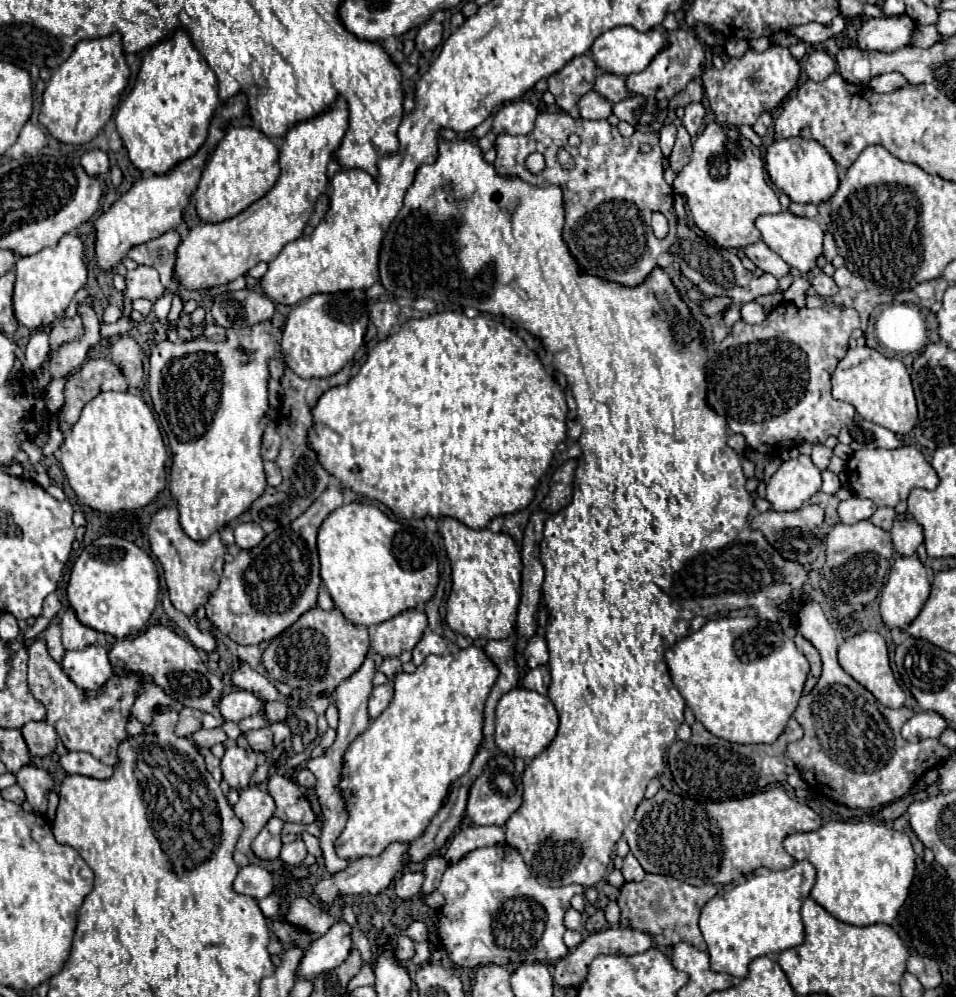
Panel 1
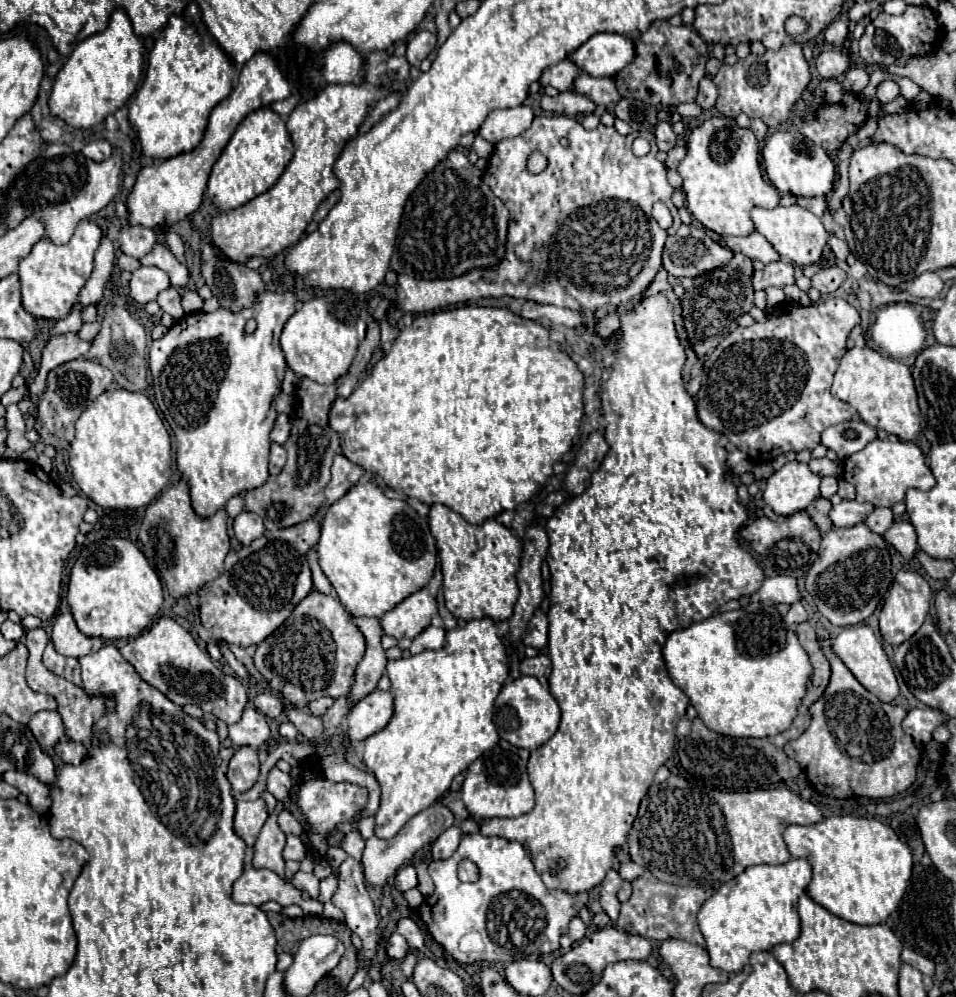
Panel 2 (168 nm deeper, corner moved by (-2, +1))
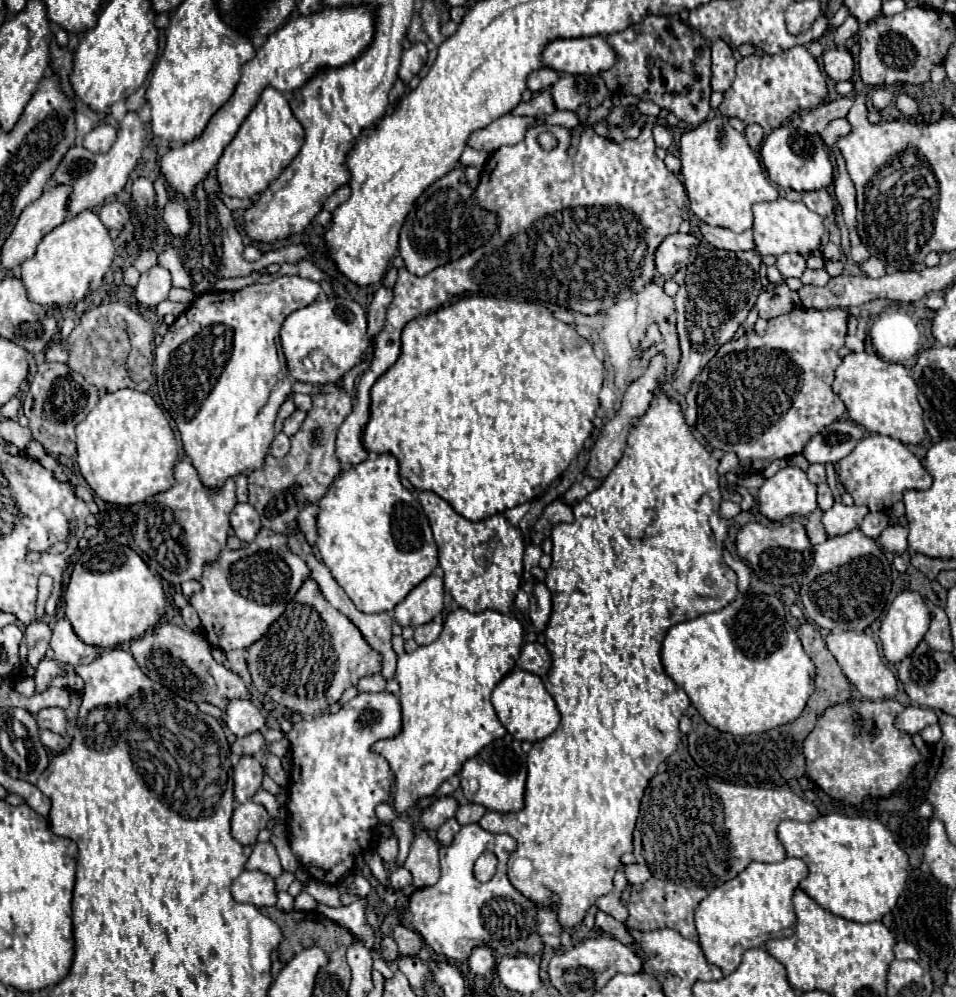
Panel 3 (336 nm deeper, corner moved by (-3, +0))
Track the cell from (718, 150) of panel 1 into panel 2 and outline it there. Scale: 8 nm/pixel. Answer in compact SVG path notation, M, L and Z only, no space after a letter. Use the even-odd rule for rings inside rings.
M712 117L696 127L688 137L688 153L678 165L684 179L688 211L710 231L718 235L748 237L754 231L750 211L754 207L774 209L780 201L776 187L762 177L758 139L750 129L742 129L734 119Z

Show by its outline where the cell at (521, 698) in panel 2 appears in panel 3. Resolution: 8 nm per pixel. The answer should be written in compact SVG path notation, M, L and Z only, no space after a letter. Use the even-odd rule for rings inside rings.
M511 670L493 690L491 694L493 708L501 720L501 724L517 738L517 740L529 740L537 742L553 734L553 730L559 726L559 710L555 706L553 696L545 690L543 680L531 672L525 670Z

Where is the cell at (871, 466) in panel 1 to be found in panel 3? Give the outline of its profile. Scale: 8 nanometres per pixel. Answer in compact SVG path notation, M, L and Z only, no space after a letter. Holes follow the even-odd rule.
M883 434L865 436L849 456L835 462L835 474L845 490L853 496L855 504L865 504L869 512L889 510L903 498L903 490L927 490L933 482L921 460L917 460L905 444Z

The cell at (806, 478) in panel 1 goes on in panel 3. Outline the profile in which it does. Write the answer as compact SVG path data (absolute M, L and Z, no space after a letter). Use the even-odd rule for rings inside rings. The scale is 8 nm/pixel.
M785 466L773 478L767 478L757 494L759 512L769 520L787 516L807 516L817 508L817 486L807 480L799 468Z

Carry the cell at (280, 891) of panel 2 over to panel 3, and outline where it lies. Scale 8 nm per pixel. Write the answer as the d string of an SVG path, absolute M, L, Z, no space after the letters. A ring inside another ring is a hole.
M259 870L255 872L241 872L231 886L231 894L237 902L247 902L257 908L263 906L275 906L277 894L275 894L275 880Z

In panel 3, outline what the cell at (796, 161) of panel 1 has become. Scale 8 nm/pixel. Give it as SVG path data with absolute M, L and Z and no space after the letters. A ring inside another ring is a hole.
M783 124L771 130L761 142L761 160L769 172L769 178L781 188L807 192L807 190L827 188L833 182L833 166L825 142L819 136L807 134L801 128Z

